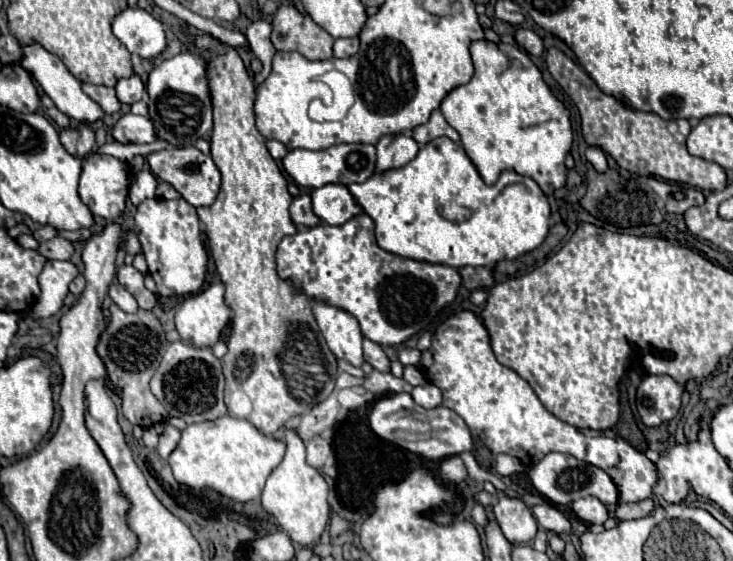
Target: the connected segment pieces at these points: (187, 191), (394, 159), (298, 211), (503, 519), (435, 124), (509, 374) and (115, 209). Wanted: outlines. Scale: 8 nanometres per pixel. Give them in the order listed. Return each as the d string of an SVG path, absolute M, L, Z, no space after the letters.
M167 146L161 152L151 152L145 160L147 160L151 172L159 180L171 184L195 208L199 208L199 206L211 206L215 202L219 190L221 190L221 172L213 164L211 156L201 154L195 146L185 146L185 148Z
M387 134L377 142L377 170L405 166L413 160L419 146L409 134Z
M297 196L291 204L291 220L295 226L317 226L321 220L319 216L313 212L311 208L311 198L305 196Z
M503 496L495 508L495 518L511 544L529 544L537 534L537 520L529 506L519 498Z
M435 110L427 122L427 130L429 130L429 136L431 138L439 138L439 136L447 136L451 138L453 142L459 142L459 134L445 122L441 110Z
M459 312L437 328L429 352L423 352L421 368L443 392L443 406L455 410L465 420L471 434L481 438L493 454L505 452L521 460L523 448L531 464L537 464L549 452L573 454L575 458L599 466L613 478L619 488L619 504L641 502L653 496L653 488L659 480L657 466L619 434L615 434L615 438L609 436L609 432L599 432L599 436L587 434L555 418L517 372L495 360L487 330L473 312Z
M89 154L89 158L83 164L83 172L79 180L79 196L93 216L105 220L117 220L125 208L127 190L129 190L129 168L125 162L105 154Z

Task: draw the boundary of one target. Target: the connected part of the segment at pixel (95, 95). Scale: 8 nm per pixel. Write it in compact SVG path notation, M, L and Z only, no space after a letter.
M83 84L83 90L97 102L101 104L101 108L107 114L119 112L121 110L121 102L115 94L115 88L107 88L107 86L93 86L93 84Z

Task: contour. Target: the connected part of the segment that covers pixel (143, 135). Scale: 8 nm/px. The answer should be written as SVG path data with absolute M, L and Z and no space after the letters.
M129 112L115 124L113 138L121 144L151 144L157 140L157 130L151 118Z

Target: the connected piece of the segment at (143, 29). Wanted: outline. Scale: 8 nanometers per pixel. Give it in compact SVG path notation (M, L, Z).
M127 8L113 20L113 34L131 54L155 58L167 48L165 30L159 20L141 8Z

